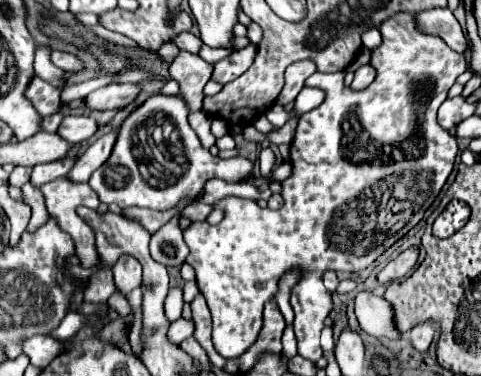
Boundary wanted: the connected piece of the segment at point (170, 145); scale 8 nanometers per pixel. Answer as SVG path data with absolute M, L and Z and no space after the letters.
M154 95L122 123L110 159L92 173L88 183L96 191L100 203L114 203L120 209L146 207L168 211L178 207L182 199L194 201L206 181L214 177L236 183L250 171L252 161L242 157L220 159L202 147L188 123L188 107L182 97Z

